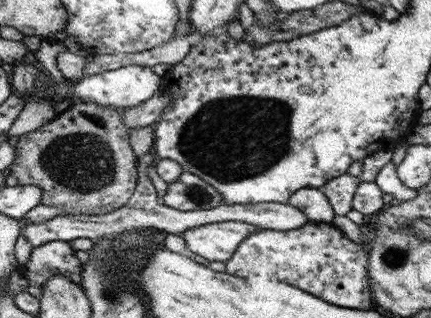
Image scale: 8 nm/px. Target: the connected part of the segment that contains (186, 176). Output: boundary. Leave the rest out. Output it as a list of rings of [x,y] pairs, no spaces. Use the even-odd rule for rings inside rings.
[[[183,170],[177,181],[167,187],[163,203],[179,211],[195,212],[219,207],[224,203],[224,195],[204,178]]]

